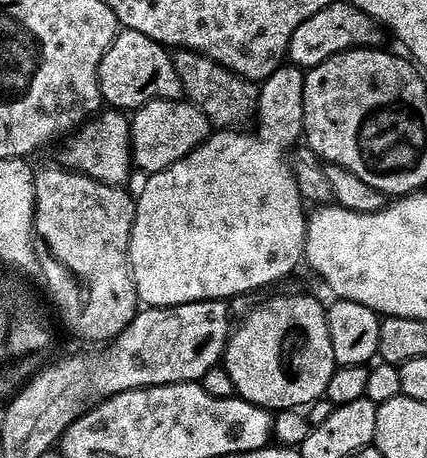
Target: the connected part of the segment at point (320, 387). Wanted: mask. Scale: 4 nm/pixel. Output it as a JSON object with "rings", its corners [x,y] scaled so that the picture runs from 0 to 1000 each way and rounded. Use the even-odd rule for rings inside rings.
{"rings":[[[644,642],[637,651],[618,655],[609,668],[597,668],[578,686],[578,697],[569,705],[553,710],[539,727],[532,758],[525,760],[518,797],[536,812],[536,830],[546,830],[546,847],[553,862],[595,886],[614,886],[635,900],[656,895],[686,895],[693,891],[717,891],[733,878],[745,878],[763,862],[770,821],[780,821],[785,810],[785,779],[780,777],[780,751],[770,751],[770,716],[766,714],[766,681],[759,662],[747,662],[728,642]]]}

